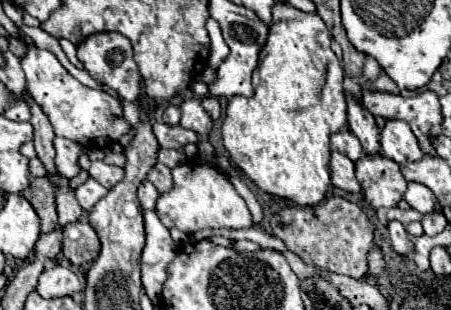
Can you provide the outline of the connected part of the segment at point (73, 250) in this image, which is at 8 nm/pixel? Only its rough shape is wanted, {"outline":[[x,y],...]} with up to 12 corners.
{"outline":[[88,222],[64,228],[64,256],[74,264],[92,264],[100,240]]}

